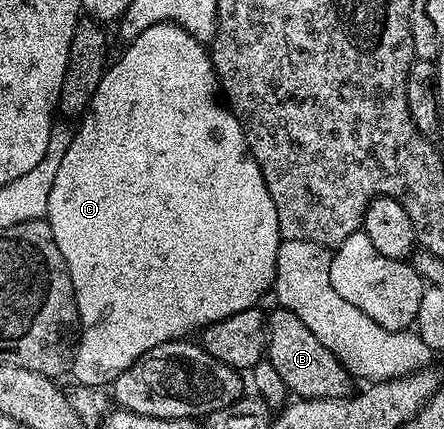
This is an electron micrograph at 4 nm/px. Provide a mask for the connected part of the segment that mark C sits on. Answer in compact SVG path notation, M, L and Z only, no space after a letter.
M169 22L150 25L150 29L138 33L138 37L131 40L125 47L128 48L121 53L120 60L117 63L115 60L105 70L102 81L98 81L98 89L91 101L88 102L88 110L79 120L79 123L81 122L80 128L75 128L70 145L58 165L58 174L54 177L54 189L50 189L50 201L48 202L48 214L46 216L50 229L54 233L54 241L58 241L58 249L62 252L62 257L66 261L66 269L70 273L70 281L74 285L74 297L80 314L80 341L76 345L76 356L72 358L70 375L77 379L75 382L79 386L99 387L101 389L111 385L118 377L118 373L130 369L130 365L134 365L134 361L143 359L144 354L150 349L154 349L163 343L183 340L185 337L191 336L188 335L191 331L197 330L196 332L199 332L201 329L209 327L210 324L222 321L234 313L242 313L246 309L257 306L261 302L259 299L267 291L269 294L270 288L273 286L276 277L276 258L282 242L278 229L278 209L270 197L270 189L266 189L266 181L262 177L262 169L258 169L258 161L254 161L254 157L248 152L248 142L244 136L242 125L237 121L232 108L222 102L222 92L219 83L216 82L216 70L212 68L212 56L209 48L201 40L194 38L190 33L186 33L186 29L182 29L176 23Z

